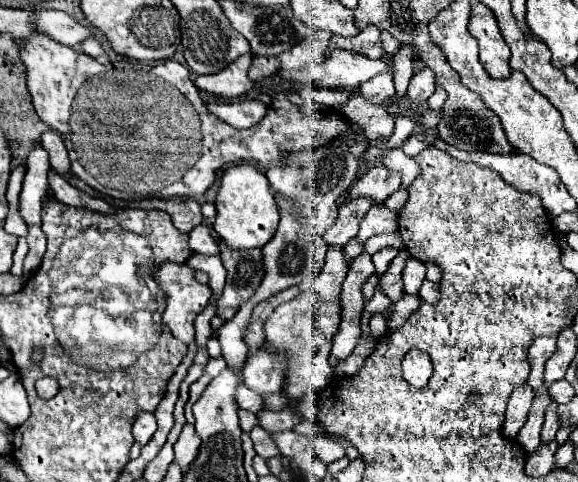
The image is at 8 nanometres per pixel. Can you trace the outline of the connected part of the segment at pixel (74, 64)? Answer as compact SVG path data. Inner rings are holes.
M43 34L31 36L21 46L21 60L27 66L27 86L37 116L63 138L71 160L71 172L93 188L93 174L89 174L89 170L85 170L81 162L77 162L77 150L73 150L73 130L69 130L69 120L73 120L73 98L77 98L77 90L81 90L81 86L85 86L89 78L97 78L97 70L105 70L105 66L95 62L93 56L73 50L71 46L61 46L59 42L53 42Z

